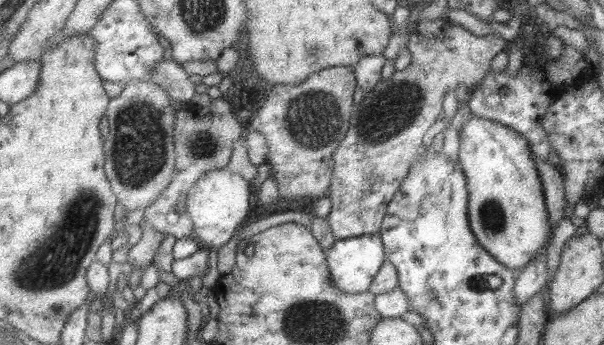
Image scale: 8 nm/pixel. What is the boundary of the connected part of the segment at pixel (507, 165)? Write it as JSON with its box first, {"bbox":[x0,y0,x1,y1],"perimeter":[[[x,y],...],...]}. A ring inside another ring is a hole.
{"bbox":[457,113,551,278],"perimeter":[[[472,113],[458,136],[457,165],[465,176],[469,227],[478,245],[497,263],[515,271],[516,278],[548,243],[551,229],[534,156],[525,138],[513,128]]]}

